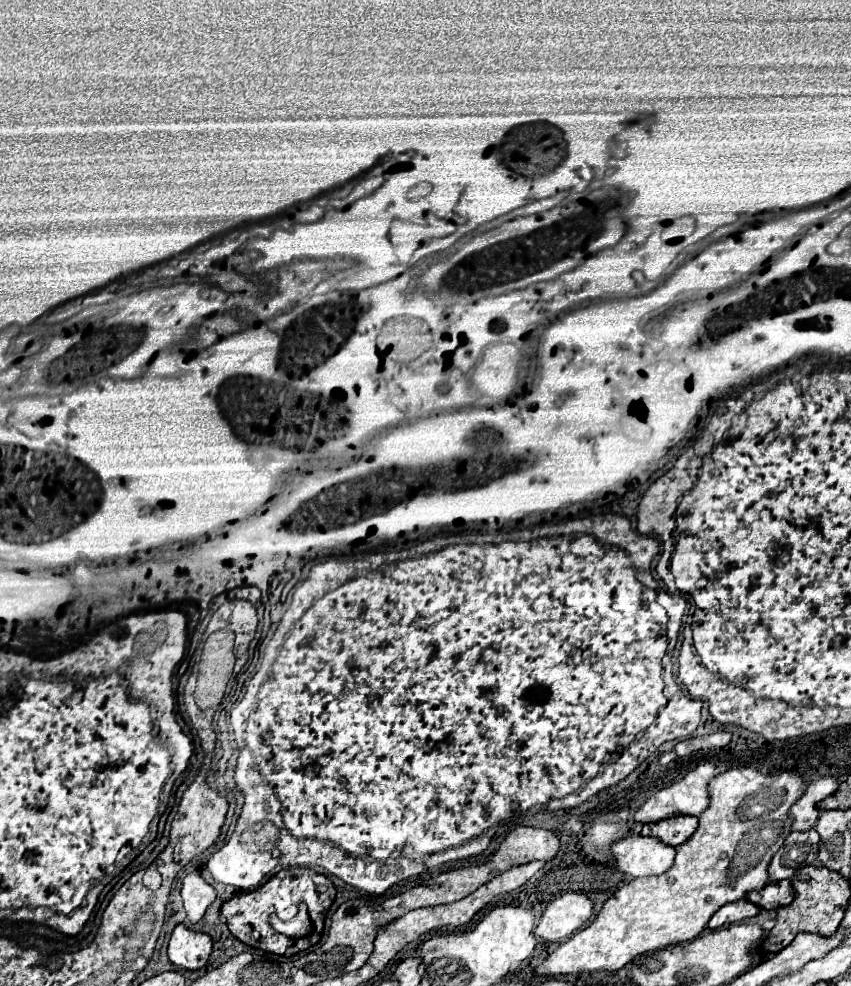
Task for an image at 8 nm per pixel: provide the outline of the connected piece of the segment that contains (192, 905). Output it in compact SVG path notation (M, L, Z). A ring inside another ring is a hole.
M190 873L182 881L182 899L184 899L184 911L192 923L198 923L206 909L216 899L216 891L210 883L206 883L200 875Z

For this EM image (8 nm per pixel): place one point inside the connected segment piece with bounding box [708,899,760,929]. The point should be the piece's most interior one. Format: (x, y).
(733, 912)

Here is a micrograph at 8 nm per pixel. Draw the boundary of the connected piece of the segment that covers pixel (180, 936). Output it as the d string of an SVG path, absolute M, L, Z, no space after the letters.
M178 925L174 929L168 945L168 957L176 967L200 969L206 965L210 953L212 953L212 939L206 933L190 931L184 925Z

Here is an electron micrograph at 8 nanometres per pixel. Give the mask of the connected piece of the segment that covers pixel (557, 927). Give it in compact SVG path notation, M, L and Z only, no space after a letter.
M564 893L546 907L534 933L536 937L542 937L546 941L558 941L570 937L588 923L592 911L594 903L586 895Z

